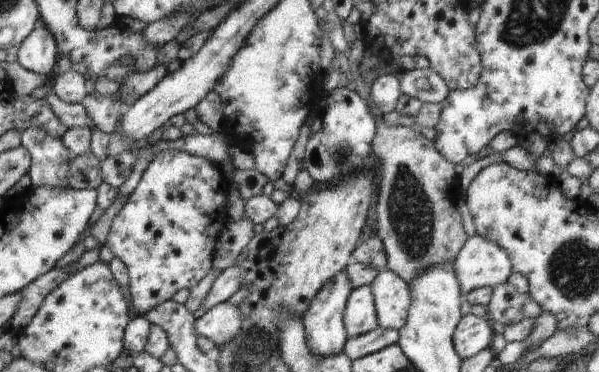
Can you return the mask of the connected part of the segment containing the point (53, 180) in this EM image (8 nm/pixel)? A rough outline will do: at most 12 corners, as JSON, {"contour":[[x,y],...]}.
{"contour":[[28,127],[33,188],[70,188],[71,156],[60,139]]}

